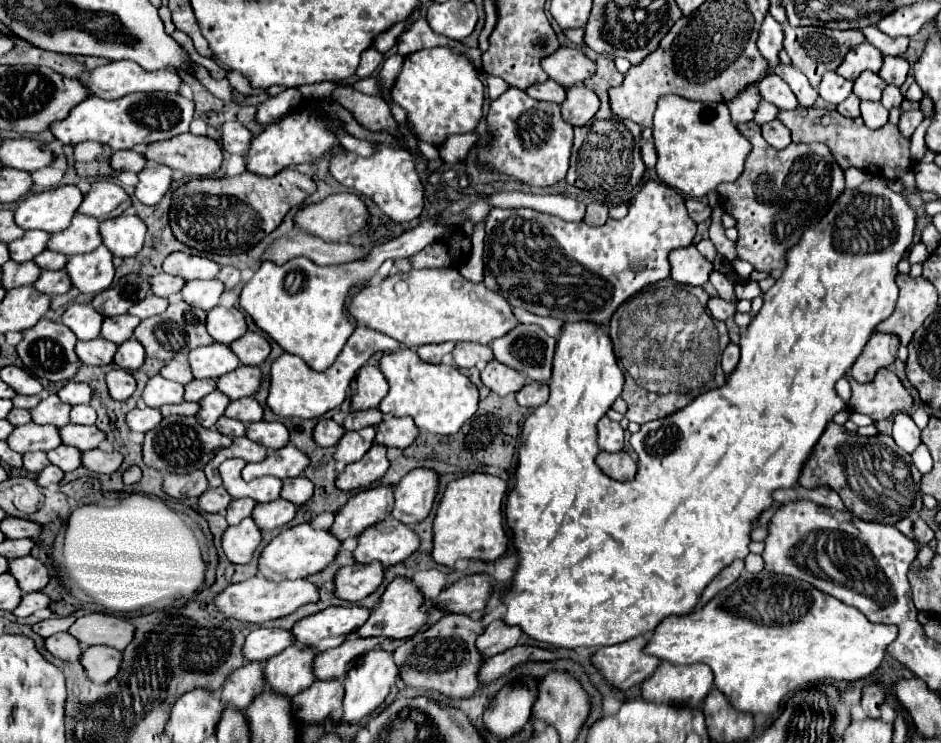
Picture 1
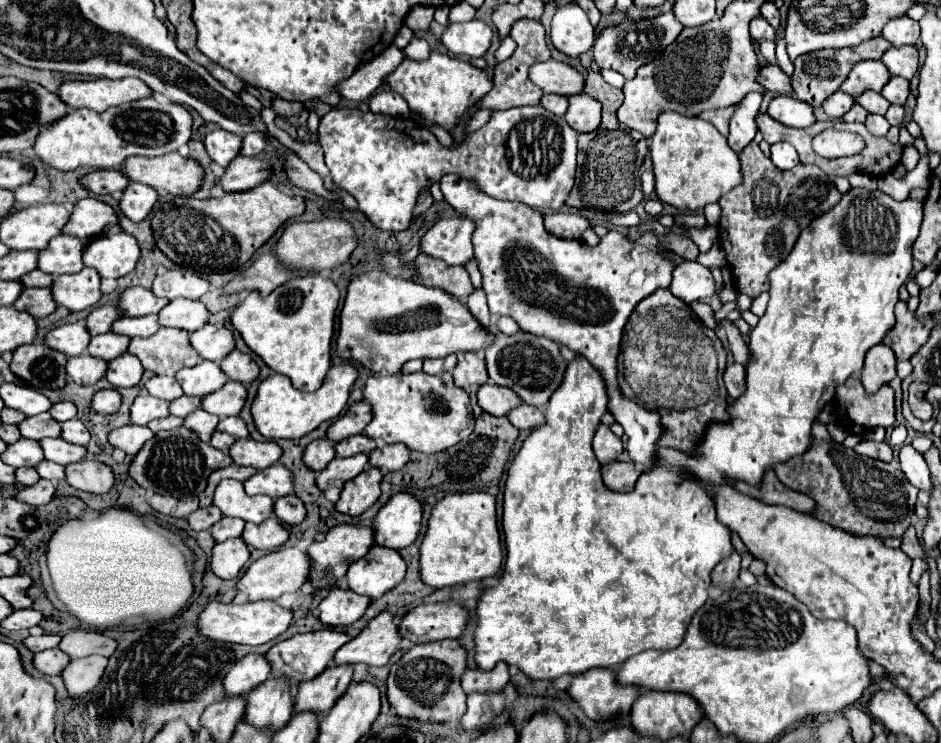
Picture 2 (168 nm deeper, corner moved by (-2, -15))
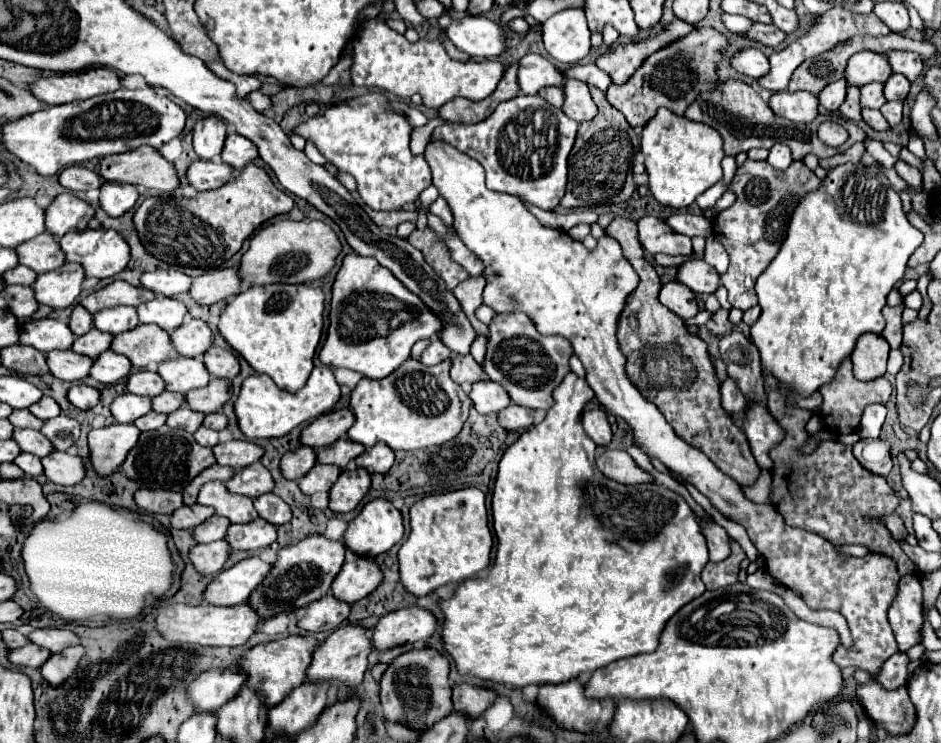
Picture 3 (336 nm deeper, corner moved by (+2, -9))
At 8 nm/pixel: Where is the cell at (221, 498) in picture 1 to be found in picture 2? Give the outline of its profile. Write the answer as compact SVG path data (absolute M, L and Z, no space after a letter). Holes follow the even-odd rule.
M206 506L206 508L198 508L196 512L192 512L186 520L192 530L210 530L220 518L222 518L222 512L218 508Z

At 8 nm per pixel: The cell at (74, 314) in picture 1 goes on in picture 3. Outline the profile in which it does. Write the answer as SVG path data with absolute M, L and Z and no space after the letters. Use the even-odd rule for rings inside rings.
M44 318L44 320L34 320L22 326L20 330L20 342L34 346L40 352L50 352L50 350L66 350L72 348L74 342L74 332L70 330L68 322L60 322L54 318Z

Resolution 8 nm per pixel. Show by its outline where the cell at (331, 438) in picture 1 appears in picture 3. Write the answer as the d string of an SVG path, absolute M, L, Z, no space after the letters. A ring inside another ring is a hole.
M300 446L282 456L282 474L294 480L300 474L306 474L314 464L316 464L316 450L308 446Z

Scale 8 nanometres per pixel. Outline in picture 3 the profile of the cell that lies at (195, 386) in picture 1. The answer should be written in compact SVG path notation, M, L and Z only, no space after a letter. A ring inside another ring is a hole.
M162 392L160 396L152 398L152 410L162 412L162 414L170 414L170 412L178 410L182 404L186 404L184 396L174 394L174 392Z

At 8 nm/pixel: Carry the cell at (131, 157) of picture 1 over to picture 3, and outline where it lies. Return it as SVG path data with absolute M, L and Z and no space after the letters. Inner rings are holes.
M70 166L62 170L60 174L60 184L68 188L70 192L80 192L80 190L94 190L102 186L102 178L98 172L88 170L84 166Z

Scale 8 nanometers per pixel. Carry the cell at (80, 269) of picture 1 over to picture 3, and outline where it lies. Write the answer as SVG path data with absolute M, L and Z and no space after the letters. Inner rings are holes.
M66 262L58 270L40 274L32 288L40 304L48 304L52 308L68 308L80 296L84 278L86 274L82 266Z

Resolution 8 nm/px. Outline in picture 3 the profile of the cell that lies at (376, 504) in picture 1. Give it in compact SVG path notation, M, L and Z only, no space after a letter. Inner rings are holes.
M322 534L306 536L298 544L282 548L278 552L278 560L274 562L274 568L268 574L268 578L250 594L250 604L266 620L286 610L304 608L306 604L320 600L322 596L328 596L330 586L344 564L346 552L348 550L342 540L330 540Z

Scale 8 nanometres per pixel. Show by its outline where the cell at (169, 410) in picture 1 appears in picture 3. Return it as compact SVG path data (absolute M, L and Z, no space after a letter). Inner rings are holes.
M150 412L150 414L146 414L146 416L142 416L142 418L138 418L134 424L144 432L144 430L156 430L158 426L162 426L164 422L166 422L166 418L168 416L164 416L164 414L158 414L158 412Z

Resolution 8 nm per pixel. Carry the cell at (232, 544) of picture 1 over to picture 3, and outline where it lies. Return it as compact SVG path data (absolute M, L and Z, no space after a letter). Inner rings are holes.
M216 540L210 544L196 544L190 550L190 560L196 570L204 576L218 574L230 556L230 544L226 540Z

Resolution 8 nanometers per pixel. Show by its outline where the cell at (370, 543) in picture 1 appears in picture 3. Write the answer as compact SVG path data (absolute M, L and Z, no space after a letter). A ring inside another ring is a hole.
M356 556L352 562L346 562L332 582L332 594L350 604L370 594L378 582L382 582L382 568L372 556Z

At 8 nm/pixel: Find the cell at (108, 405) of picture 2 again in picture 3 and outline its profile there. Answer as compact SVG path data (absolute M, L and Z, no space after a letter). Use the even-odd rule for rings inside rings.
M76 384L68 392L68 400L80 410L88 410L100 402L100 390L86 384Z

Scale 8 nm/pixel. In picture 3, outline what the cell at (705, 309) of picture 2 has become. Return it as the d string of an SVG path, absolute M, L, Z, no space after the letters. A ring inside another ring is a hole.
M676 280L662 286L660 302L664 306L668 306L674 314L678 314L684 320L690 320L690 318L694 318L700 312L698 304L696 304L696 298L690 292L690 288L680 284L680 282L676 282Z

